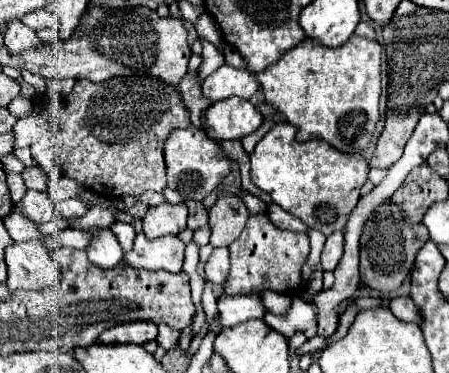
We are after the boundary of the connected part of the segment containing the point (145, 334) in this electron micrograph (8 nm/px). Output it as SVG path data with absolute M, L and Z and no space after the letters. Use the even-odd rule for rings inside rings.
M136 320L118 324L100 334L100 342L116 342L116 344L144 344L148 340L156 340L158 326L148 320Z

